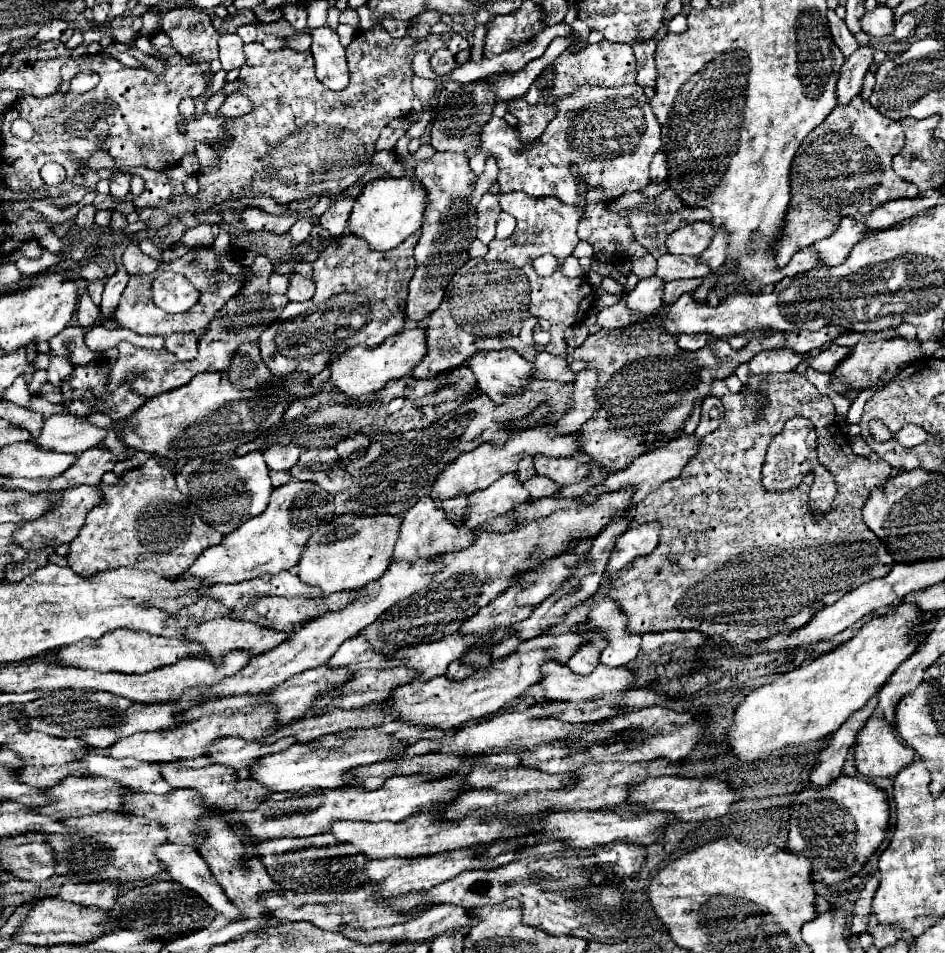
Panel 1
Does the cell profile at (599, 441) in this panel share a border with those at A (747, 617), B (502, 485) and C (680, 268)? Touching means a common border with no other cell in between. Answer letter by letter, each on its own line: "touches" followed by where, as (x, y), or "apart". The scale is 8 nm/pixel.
A: touches (714, 385)
B: apart
C: apart

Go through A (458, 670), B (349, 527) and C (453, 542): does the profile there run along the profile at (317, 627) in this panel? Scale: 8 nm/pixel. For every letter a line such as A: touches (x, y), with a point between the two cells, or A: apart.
A: apart
B: touches (379, 577)
C: touches (412, 560)

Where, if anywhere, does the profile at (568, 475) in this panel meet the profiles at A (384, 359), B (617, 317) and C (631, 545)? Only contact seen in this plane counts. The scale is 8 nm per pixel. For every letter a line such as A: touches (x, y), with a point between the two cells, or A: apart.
A: apart
B: apart
C: apart

